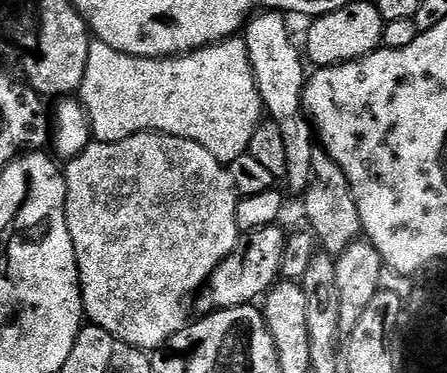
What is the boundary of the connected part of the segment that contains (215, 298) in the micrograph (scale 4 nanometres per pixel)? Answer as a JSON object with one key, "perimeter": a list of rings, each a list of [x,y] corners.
{"perimeter":[[[280,225],[247,232],[243,236],[242,245],[237,246],[230,257],[226,257],[226,261],[218,265],[218,269],[214,269],[195,300],[195,310],[197,307],[201,316],[210,315],[214,311],[225,311],[231,307],[247,307],[267,295],[281,278],[280,266],[285,238],[286,231]]]}

